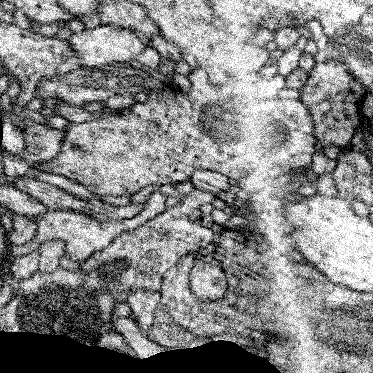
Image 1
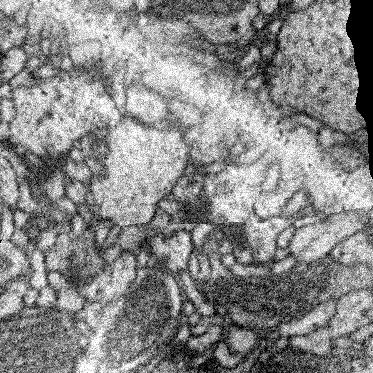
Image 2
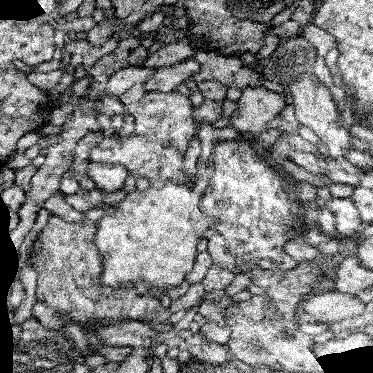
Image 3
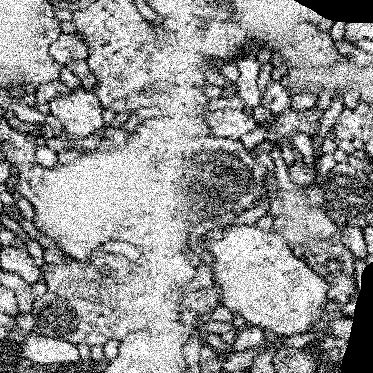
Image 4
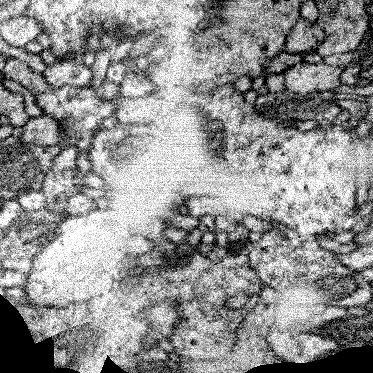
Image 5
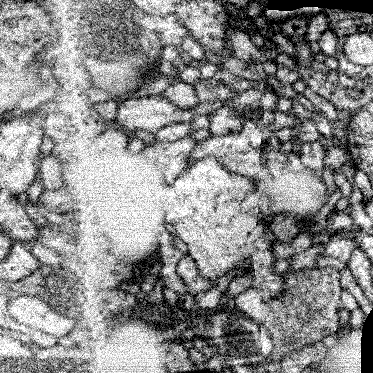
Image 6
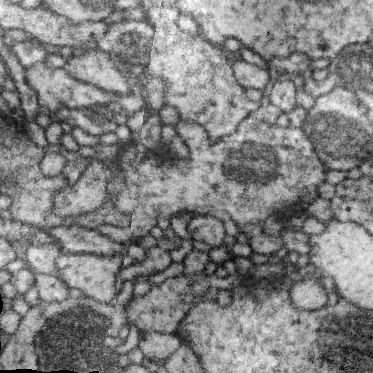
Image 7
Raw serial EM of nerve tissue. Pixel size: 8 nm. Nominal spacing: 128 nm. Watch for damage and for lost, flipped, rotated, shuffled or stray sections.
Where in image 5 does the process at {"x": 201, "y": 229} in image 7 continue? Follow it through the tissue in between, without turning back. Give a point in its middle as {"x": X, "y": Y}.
{"x": 198, "y": 205}

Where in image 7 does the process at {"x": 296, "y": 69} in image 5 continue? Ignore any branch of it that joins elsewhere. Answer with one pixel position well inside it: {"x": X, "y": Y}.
{"x": 92, "y": 67}

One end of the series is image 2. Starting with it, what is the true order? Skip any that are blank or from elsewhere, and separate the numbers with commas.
2, 6, 3, 4, 5, 1, 7

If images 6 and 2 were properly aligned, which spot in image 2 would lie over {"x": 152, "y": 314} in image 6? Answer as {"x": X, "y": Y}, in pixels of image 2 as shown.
{"x": 219, "y": 284}

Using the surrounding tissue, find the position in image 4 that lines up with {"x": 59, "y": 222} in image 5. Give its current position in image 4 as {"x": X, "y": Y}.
{"x": 306, "y": 257}

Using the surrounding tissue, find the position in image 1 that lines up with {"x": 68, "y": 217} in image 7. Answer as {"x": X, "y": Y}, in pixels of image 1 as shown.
{"x": 53, "y": 179}

